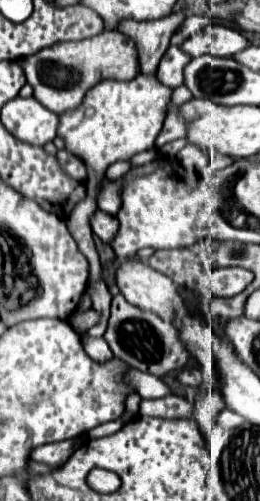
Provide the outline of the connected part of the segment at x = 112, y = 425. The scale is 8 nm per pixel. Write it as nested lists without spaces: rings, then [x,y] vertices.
[[[114,420],[114,422],[106,422],[106,424],[100,424],[96,428],[92,428],[88,432],[88,438],[102,438],[102,436],[110,436],[114,432],[118,432],[124,424],[120,424],[120,420]]]

